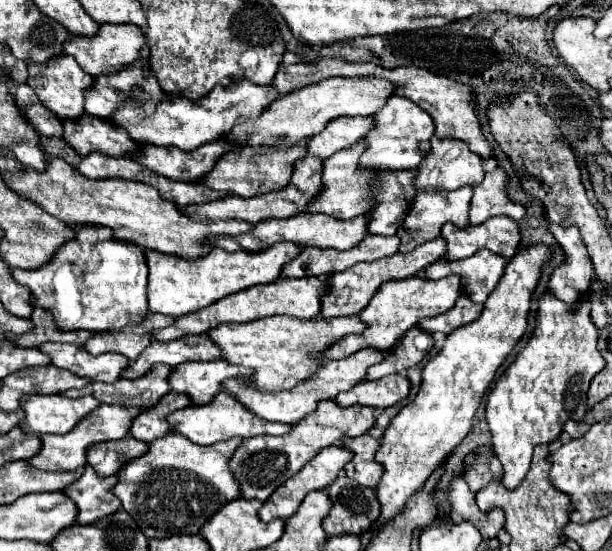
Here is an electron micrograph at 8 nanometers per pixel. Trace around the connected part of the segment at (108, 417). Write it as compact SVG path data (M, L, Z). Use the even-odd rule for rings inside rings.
M99 405L87 417L83 417L83 421L79 421L79 425L75 425L75 429L71 429L71 433L65 433L61 437L43 435L43 449L39 449L39 453L29 459L29 465L37 467L37 469L43 469L43 471L77 471L77 469L81 469L87 463L85 449L89 445L101 443L101 441L111 441L111 439L123 439L123 437L127 437L131 419L137 413L139 413L137 407Z

